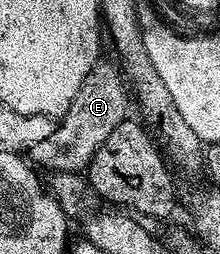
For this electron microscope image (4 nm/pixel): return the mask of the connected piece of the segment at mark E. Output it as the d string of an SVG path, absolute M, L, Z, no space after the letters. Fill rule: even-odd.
M116 62L109 63L105 67L105 79L90 77L83 81L79 93L75 93L75 101L71 101L64 115L60 116L59 122L54 126L51 137L39 141L39 145L31 145L27 152L30 164L38 168L46 167L46 172L76 171L84 172L89 163L99 153L99 145L107 141L107 136L127 117L125 111L129 107L130 92L127 89L123 71ZM121 77L123 80L121 80ZM41 166L41 167L40 167Z

